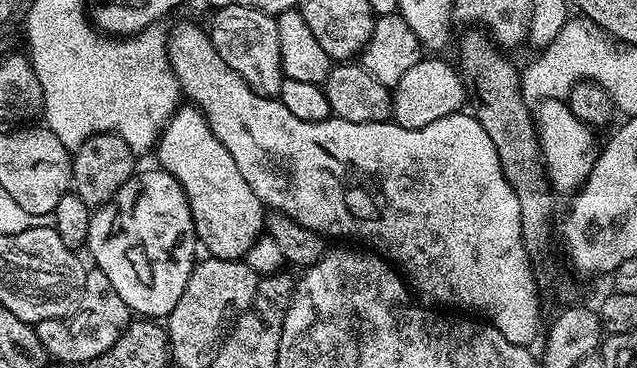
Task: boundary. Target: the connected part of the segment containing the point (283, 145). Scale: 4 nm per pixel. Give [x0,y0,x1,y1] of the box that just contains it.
[168,21,542,346]

